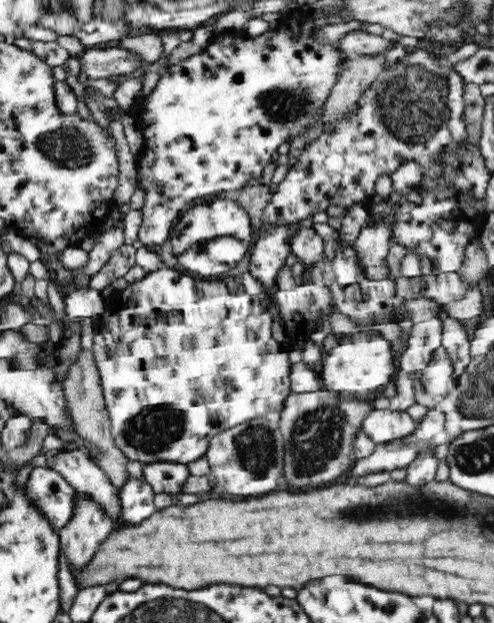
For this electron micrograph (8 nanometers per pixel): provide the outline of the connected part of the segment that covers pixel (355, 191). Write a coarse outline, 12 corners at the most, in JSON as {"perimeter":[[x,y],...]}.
{"perimeter":[[428,48],[386,67],[302,151],[263,223],[375,194],[467,135],[464,85]]}

